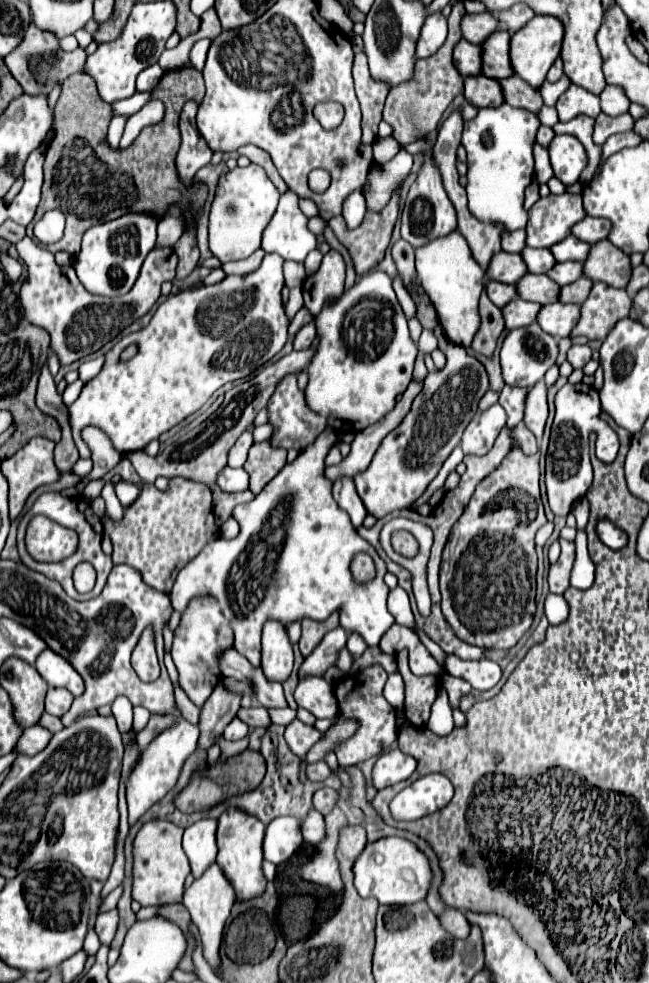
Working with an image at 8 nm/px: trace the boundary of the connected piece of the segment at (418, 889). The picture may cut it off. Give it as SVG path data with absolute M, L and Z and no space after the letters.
M381 838L367 844L353 864L353 882L361 898L377 898L379 904L415 904L425 900L427 886L431 884L431 868L427 856L403 838Z

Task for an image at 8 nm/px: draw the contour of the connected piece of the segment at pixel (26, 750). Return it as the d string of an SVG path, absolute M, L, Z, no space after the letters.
M29 726L29 728L25 728L25 732L23 732L23 736L19 738L19 742L17 742L17 752L19 754L27 754L27 756L33 756L33 754L37 754L39 750L43 750L45 746L47 746L47 742L51 740L51 732L49 730L45 730L45 728L41 728L41 726Z

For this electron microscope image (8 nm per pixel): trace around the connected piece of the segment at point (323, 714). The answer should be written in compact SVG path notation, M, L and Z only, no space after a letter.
M305 676L299 678L299 684L295 688L295 702L309 710L315 718L333 718L337 710L335 692L333 686L323 676Z

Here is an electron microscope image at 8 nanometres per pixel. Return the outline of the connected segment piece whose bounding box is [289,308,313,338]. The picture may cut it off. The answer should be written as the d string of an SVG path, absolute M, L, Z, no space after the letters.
M301 308L299 312L297 312L297 316L295 316L295 320L291 322L291 326L289 326L289 336L293 338L295 336L295 330L299 330L299 326L303 326L303 324L307 324L307 322L311 322L313 320L313 316L309 314L309 310L307 308Z

